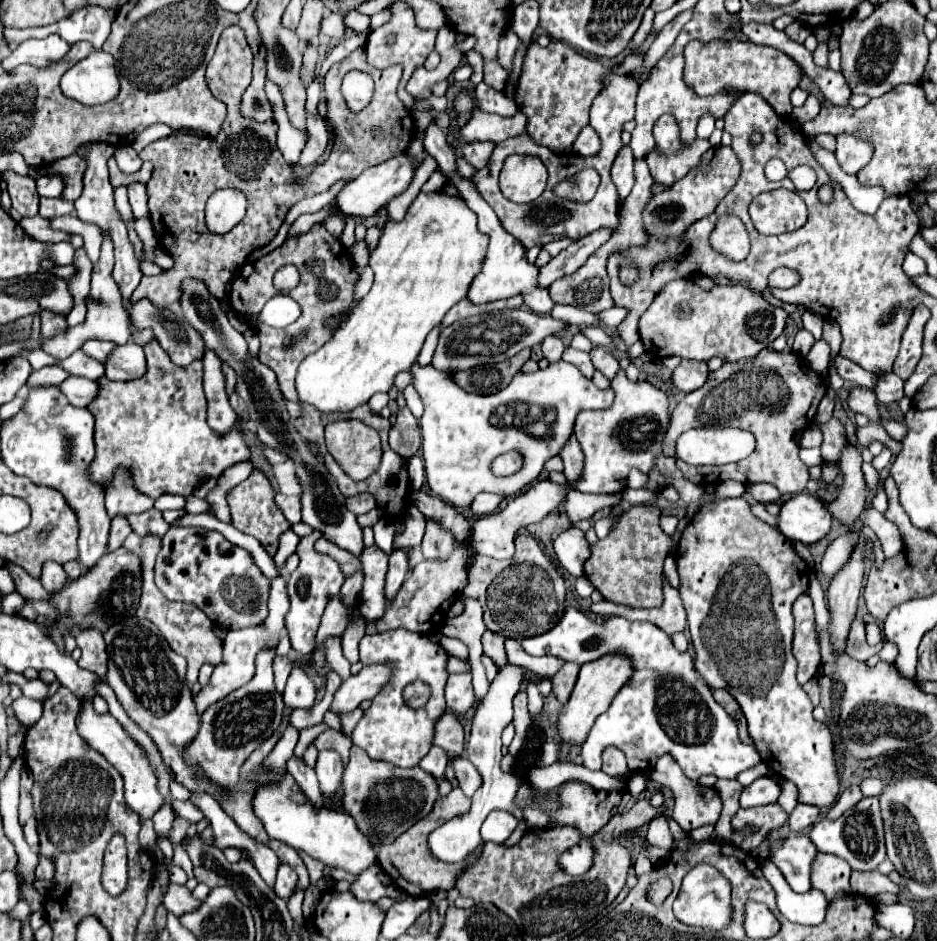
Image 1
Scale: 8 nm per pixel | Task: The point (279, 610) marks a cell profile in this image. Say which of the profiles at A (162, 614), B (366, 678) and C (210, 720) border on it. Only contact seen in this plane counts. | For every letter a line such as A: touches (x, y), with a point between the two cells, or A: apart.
A: touches (222, 654)
B: apart
C: touches (243, 684)

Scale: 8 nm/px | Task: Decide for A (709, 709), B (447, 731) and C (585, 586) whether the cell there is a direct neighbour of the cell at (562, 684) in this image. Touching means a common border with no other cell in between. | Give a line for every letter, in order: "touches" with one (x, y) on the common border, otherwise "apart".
A: touches (572, 662)
B: apart
C: apart

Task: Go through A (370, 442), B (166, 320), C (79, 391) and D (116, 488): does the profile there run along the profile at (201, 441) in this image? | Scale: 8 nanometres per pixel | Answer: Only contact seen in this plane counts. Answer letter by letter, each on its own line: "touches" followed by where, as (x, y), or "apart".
A: apart
B: touches (170, 357)
C: touches (96, 395)
D: touches (132, 481)

